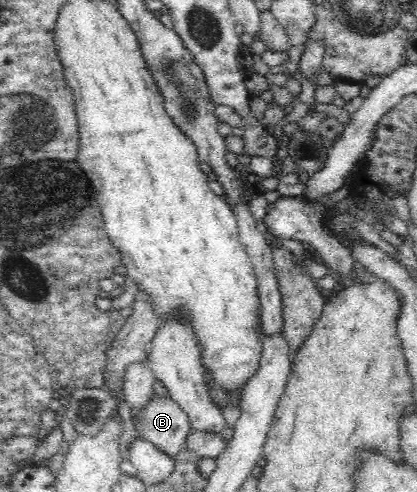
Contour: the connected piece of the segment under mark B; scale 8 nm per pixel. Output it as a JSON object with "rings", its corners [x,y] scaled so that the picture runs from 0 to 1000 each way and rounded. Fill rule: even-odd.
{"rings":[[[369,799],[350,827],[317,841],[326,878],[417,933],[444,913],[446,882],[458,878],[451,843],[412,809]]]}

